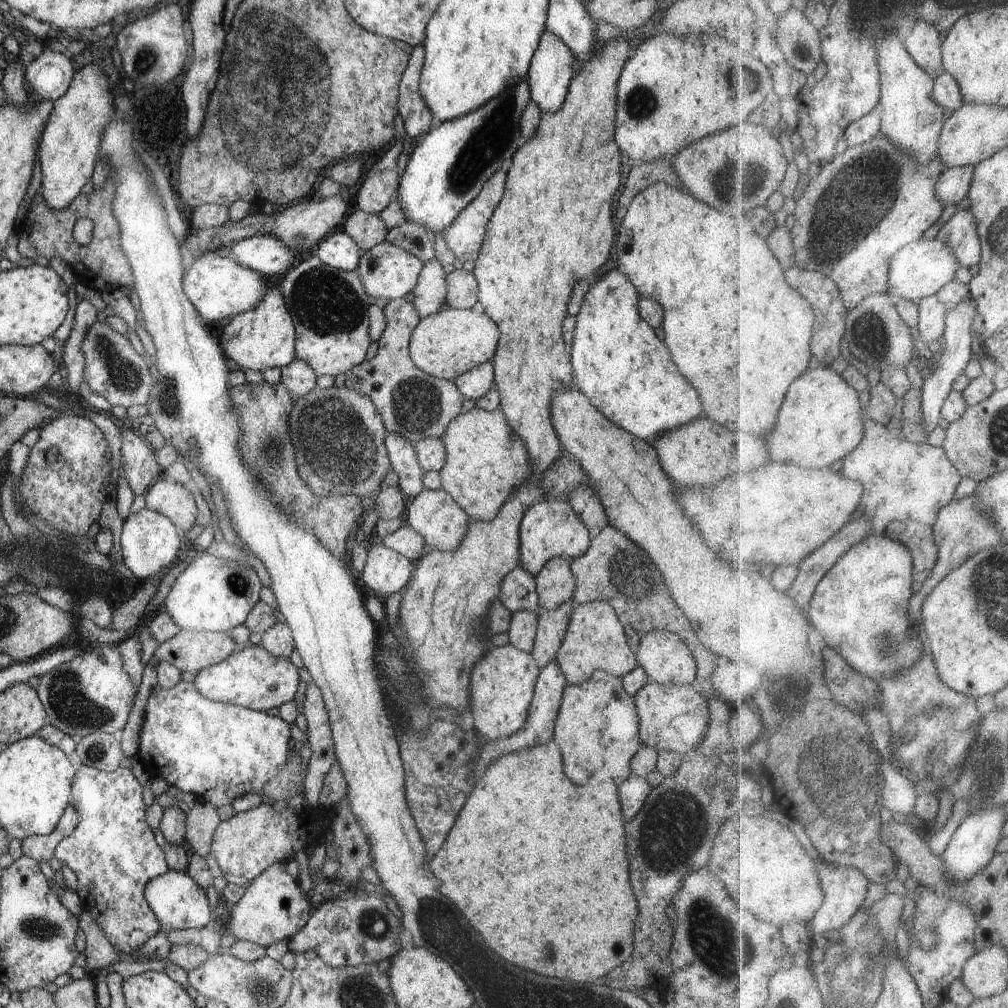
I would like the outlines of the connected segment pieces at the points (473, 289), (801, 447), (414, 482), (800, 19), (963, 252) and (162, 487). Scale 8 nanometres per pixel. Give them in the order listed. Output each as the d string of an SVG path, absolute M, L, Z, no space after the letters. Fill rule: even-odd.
M456 268L445 275L447 282L446 306L455 309L472 309L478 302L478 285L472 271Z
M830 366L810 369L792 384L784 412L780 412L780 428L768 436L770 456L778 462L800 464L804 468L830 468L863 443L867 435L864 412L860 391L846 382L842 373Z
M387 433L385 447L391 462L391 468L398 475L397 486L407 501L423 491L425 470L420 466L414 444L396 433Z
M795 7L779 19L779 41L796 70L812 74L823 57L823 38L806 12Z
M970 208L957 212L942 225L938 237L956 249L963 266L980 265L983 261L983 240L979 233L978 217Z
M161 478L145 492L144 500L146 507L167 516L181 534L196 524L198 508L185 485Z

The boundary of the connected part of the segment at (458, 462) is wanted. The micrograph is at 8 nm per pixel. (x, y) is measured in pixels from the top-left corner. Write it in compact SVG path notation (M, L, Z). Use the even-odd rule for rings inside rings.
M475 407L460 413L448 424L441 439L447 452L446 464L439 470L443 489L464 509L470 520L494 520L509 496L532 476L532 463L524 441L514 434L500 410L485 411Z

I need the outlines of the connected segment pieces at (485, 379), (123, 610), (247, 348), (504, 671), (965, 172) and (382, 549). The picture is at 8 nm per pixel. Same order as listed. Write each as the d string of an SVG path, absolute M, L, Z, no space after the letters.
M491 361L468 369L457 376L453 383L466 399L478 400L494 386L494 367Z
M158 577L152 580L142 581L142 587L130 599L122 603L118 608L112 607L113 619L109 629L111 631L137 630L138 620L148 612L148 604L158 592L160 581Z
M268 287L255 309L237 314L230 320L219 338L219 343L225 358L231 364L262 372L265 368L281 369L288 366L295 359L295 340L295 328L282 293Z
M512 643L492 648L472 668L469 706L474 726L485 740L513 735L528 723L528 709L533 699L539 668L531 653L518 650Z
M966 165L947 169L944 172L937 184L937 191L945 206L958 205L969 197L976 171L977 166Z
M378 544L367 550L362 582L378 596L386 598L411 580L415 563L399 552Z

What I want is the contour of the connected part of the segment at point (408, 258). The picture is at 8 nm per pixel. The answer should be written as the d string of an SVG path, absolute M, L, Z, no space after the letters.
M385 240L364 251L360 257L359 265L354 271L358 274L368 295L374 296L376 299L386 298L386 300L391 301L402 298L408 292L413 291L423 263L417 256Z

